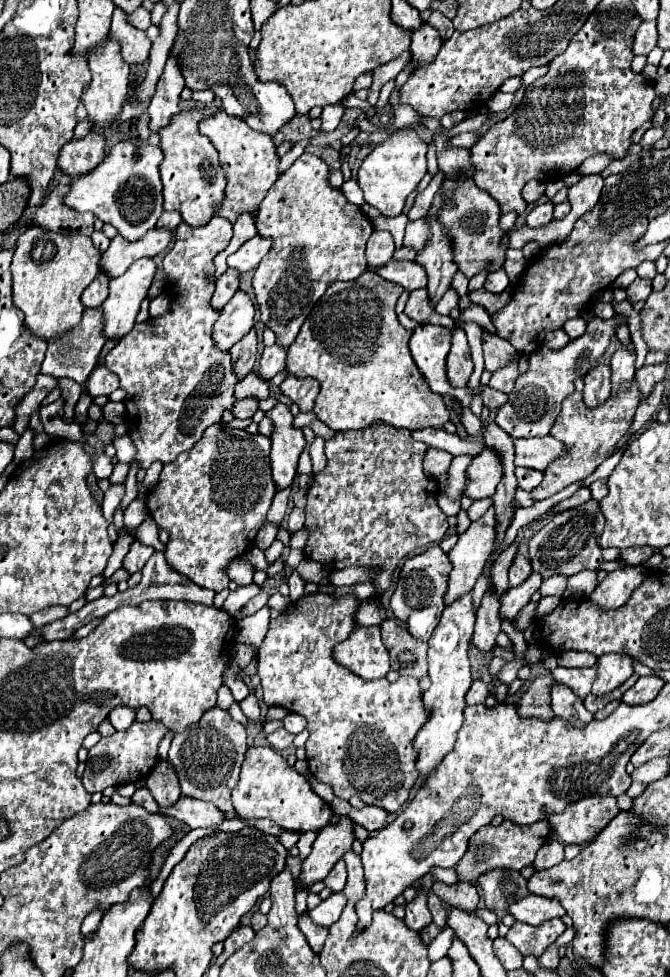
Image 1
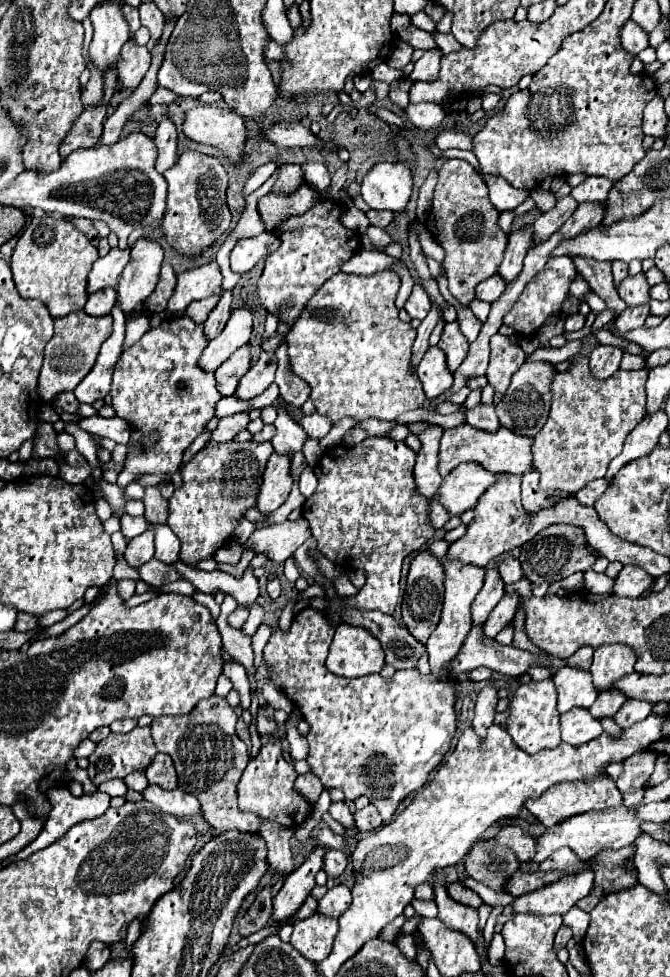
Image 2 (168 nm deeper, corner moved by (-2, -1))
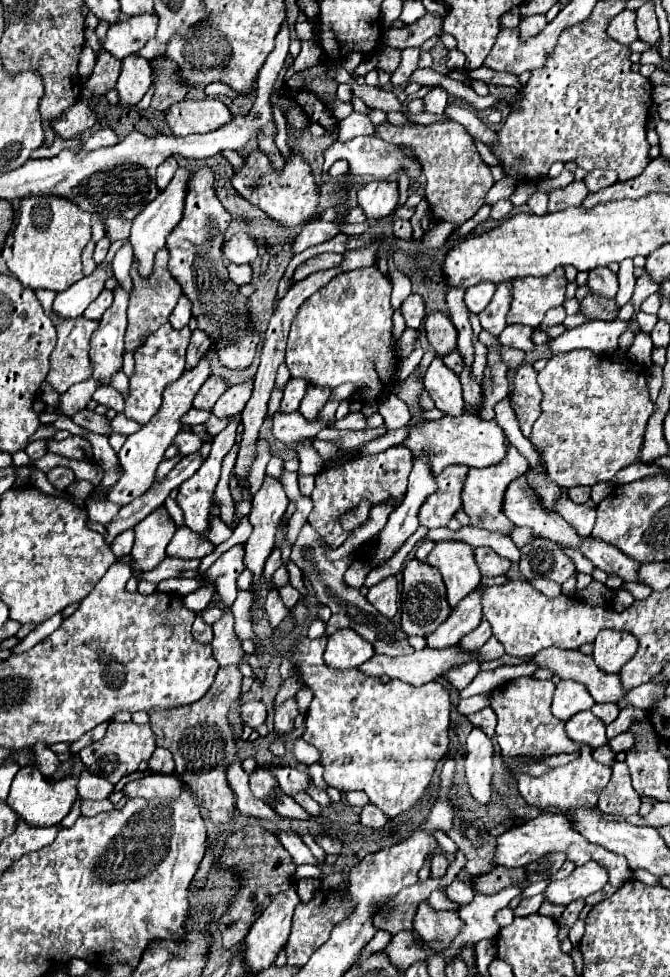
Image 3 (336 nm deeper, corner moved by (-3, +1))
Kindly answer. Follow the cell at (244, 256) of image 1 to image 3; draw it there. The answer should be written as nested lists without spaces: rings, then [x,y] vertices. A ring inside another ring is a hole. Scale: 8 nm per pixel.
[[[238,232],[230,240],[226,240],[222,252],[234,264],[250,264],[258,256],[256,242],[246,232]]]

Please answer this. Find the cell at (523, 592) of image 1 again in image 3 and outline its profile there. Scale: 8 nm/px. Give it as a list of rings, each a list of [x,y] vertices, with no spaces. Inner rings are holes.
[[[482,620],[476,630],[472,630],[470,634],[466,634],[466,636],[458,642],[458,646],[462,646],[464,652],[476,652],[476,650],[480,650],[480,646],[482,646],[490,636],[492,636],[490,624],[488,624],[486,620]]]

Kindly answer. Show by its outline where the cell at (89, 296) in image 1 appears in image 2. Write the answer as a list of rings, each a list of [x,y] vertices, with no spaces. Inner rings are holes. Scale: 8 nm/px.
[[[103,288],[101,292],[93,292],[85,304],[85,312],[91,316],[105,316],[115,306],[115,288]]]

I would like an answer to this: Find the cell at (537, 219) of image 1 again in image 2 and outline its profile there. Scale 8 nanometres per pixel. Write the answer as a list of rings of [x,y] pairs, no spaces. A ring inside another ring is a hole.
[[[533,222],[525,224],[523,228],[515,230],[509,236],[509,246],[507,246],[507,252],[505,252],[505,260],[499,266],[499,274],[505,278],[505,282],[515,280],[517,274],[521,272],[523,258],[529,252],[531,242],[533,242]]]

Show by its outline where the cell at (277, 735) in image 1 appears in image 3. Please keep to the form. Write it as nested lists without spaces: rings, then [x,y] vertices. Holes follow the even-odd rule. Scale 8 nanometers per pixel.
[[[246,702],[240,708],[240,718],[246,726],[256,728],[256,726],[266,722],[266,708],[262,702]]]

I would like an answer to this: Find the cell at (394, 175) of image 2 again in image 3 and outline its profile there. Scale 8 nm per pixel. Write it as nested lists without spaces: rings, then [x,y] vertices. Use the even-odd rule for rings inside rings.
[[[368,182],[358,192],[358,206],[364,210],[368,222],[376,222],[394,212],[398,204],[398,184],[396,182]]]

